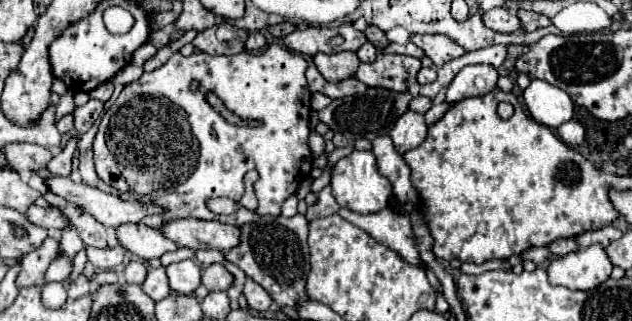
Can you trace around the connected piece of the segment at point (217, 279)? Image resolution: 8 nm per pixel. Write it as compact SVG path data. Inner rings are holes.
M219 263L209 265L203 271L203 285L209 291L227 291L231 287L231 283L233 283L233 275Z

